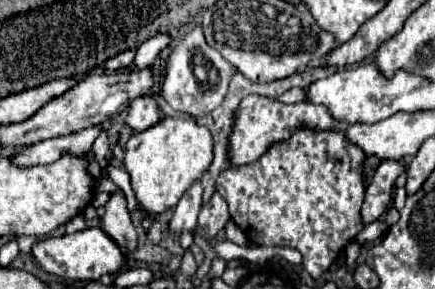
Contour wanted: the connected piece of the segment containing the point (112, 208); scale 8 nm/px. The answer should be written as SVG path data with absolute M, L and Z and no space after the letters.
M122 189L110 193L110 199L104 205L106 213L102 217L102 229L120 245L124 255L134 253L136 249L136 231L126 207L126 195Z

